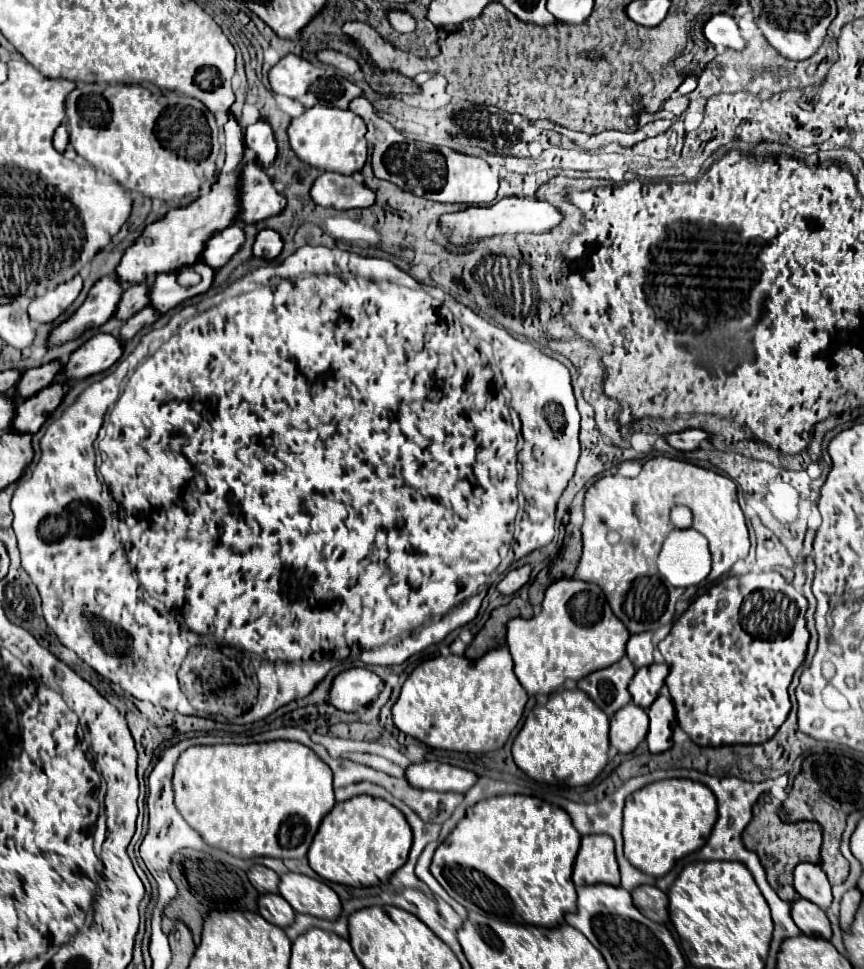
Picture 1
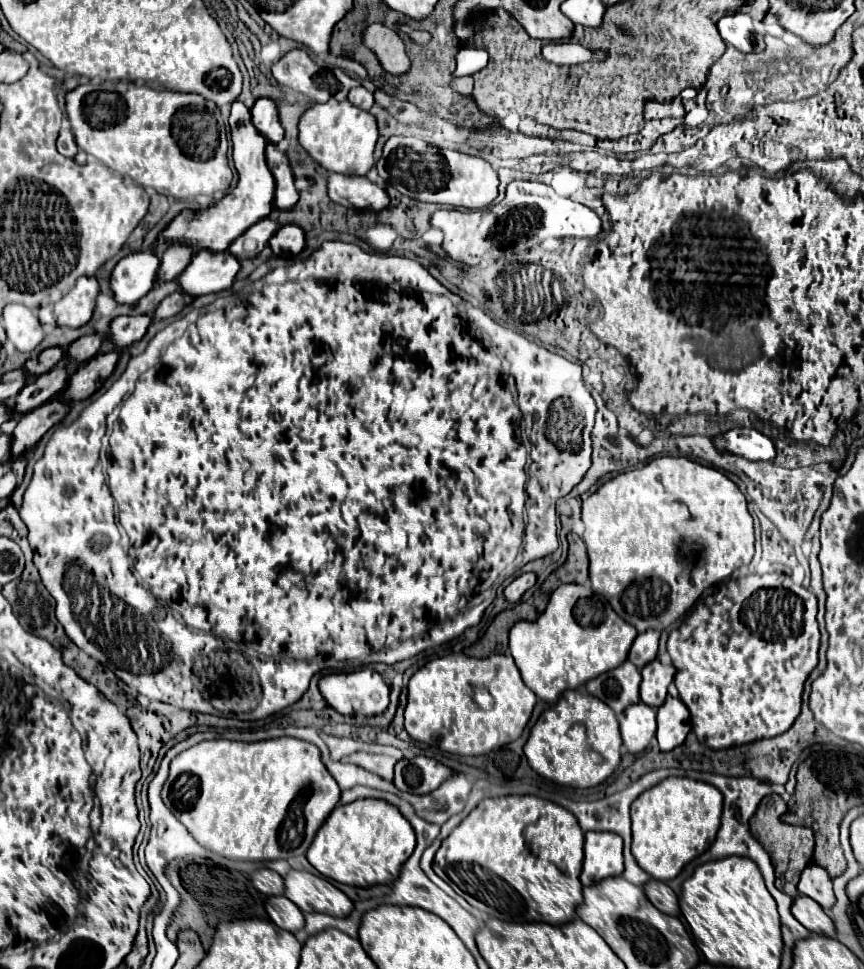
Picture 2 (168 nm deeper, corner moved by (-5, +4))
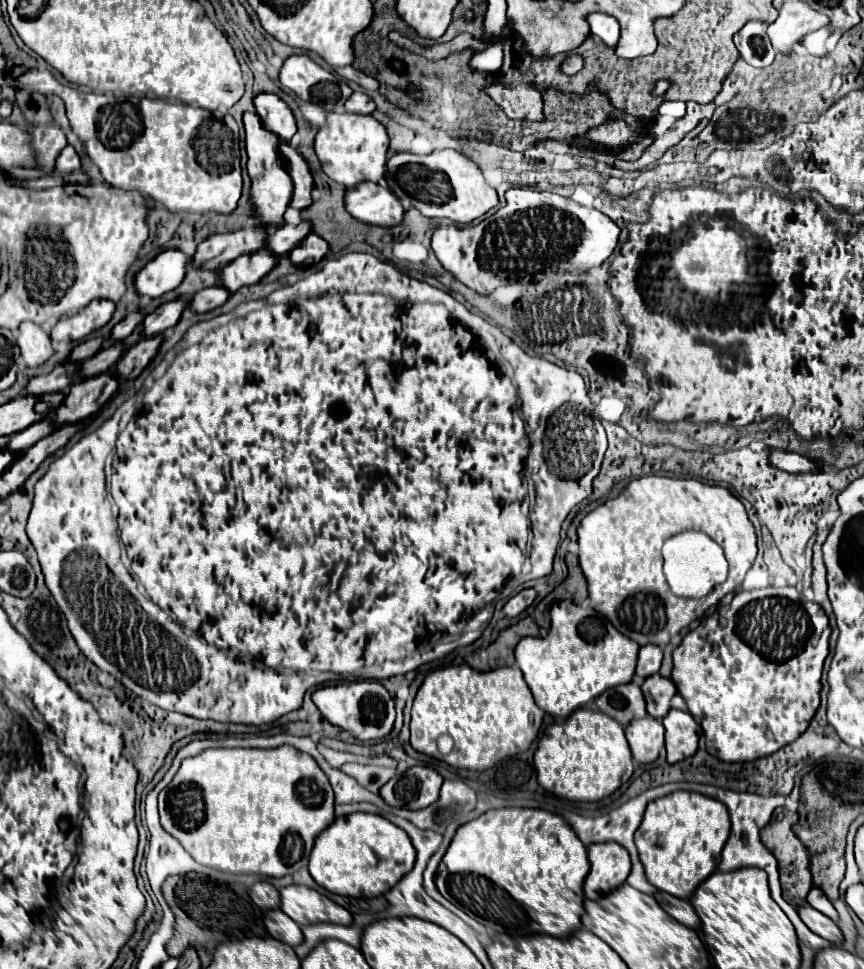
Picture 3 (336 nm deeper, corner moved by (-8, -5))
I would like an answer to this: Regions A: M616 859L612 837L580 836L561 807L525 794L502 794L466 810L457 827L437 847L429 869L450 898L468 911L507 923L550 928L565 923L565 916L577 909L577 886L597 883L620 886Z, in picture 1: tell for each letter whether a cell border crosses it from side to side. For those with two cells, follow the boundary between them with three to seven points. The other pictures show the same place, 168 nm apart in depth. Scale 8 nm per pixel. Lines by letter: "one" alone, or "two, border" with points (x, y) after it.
A: two, border (581, 836), (570, 877), (576, 886)

